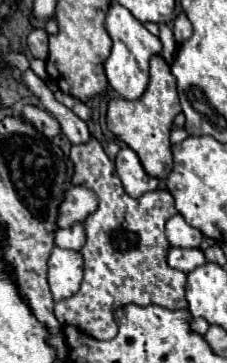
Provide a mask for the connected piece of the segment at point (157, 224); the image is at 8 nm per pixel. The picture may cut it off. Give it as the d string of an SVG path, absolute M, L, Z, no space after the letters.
M94 138L86 144L72 146L70 158L74 160L72 182L94 190L98 196L98 208L84 220L86 244L80 250L84 256L84 278L80 290L54 306L58 322L76 324L89 336L110 340L118 332L116 310L120 306L158 304L170 310L186 308L186 274L172 270L166 262L170 246L164 226L170 216L178 214L172 194L168 190L152 190L142 198L130 198L122 188L114 162Z

